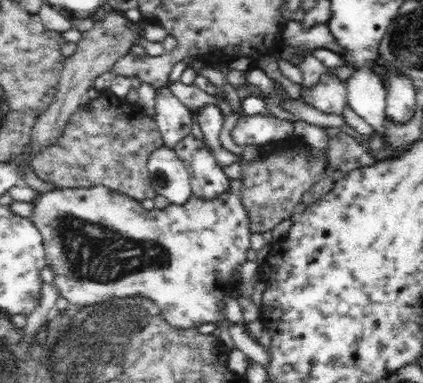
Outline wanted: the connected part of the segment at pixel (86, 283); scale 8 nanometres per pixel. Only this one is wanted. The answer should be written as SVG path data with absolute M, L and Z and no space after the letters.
M233 175L228 188L224 190L223 194L213 199L199 198L197 195L192 194L188 198L188 201L183 205L176 205L170 203L165 209L151 209L148 211L144 209L138 200L129 197L123 197L123 195L109 189L102 185L88 186L87 188L57 188L55 190L40 193L32 201L35 201L34 214L31 220L34 222L35 227L40 231L43 236L43 245L46 249L47 265L51 267L54 273L53 283L57 286L58 293L68 299L70 306L73 310L80 309L82 307L93 306L95 304L101 304L105 301L109 302L111 297L117 297L117 299L123 299L126 297L141 296L153 300L162 311L162 316L173 327L179 329L191 329L204 323L214 323L217 327L226 329L226 332L230 332L235 343L235 348L243 351L248 359L251 359L255 363L267 367L269 361L271 361L271 354L269 350L264 349L257 340L255 340L249 330L247 330L244 323L229 322L225 313L217 311L221 307L221 299L227 295L225 287L231 285L231 271L233 269L239 269L245 261L247 261L247 251L251 249L251 230L250 230L250 214L246 209L246 206L242 203L242 189L243 182Z

